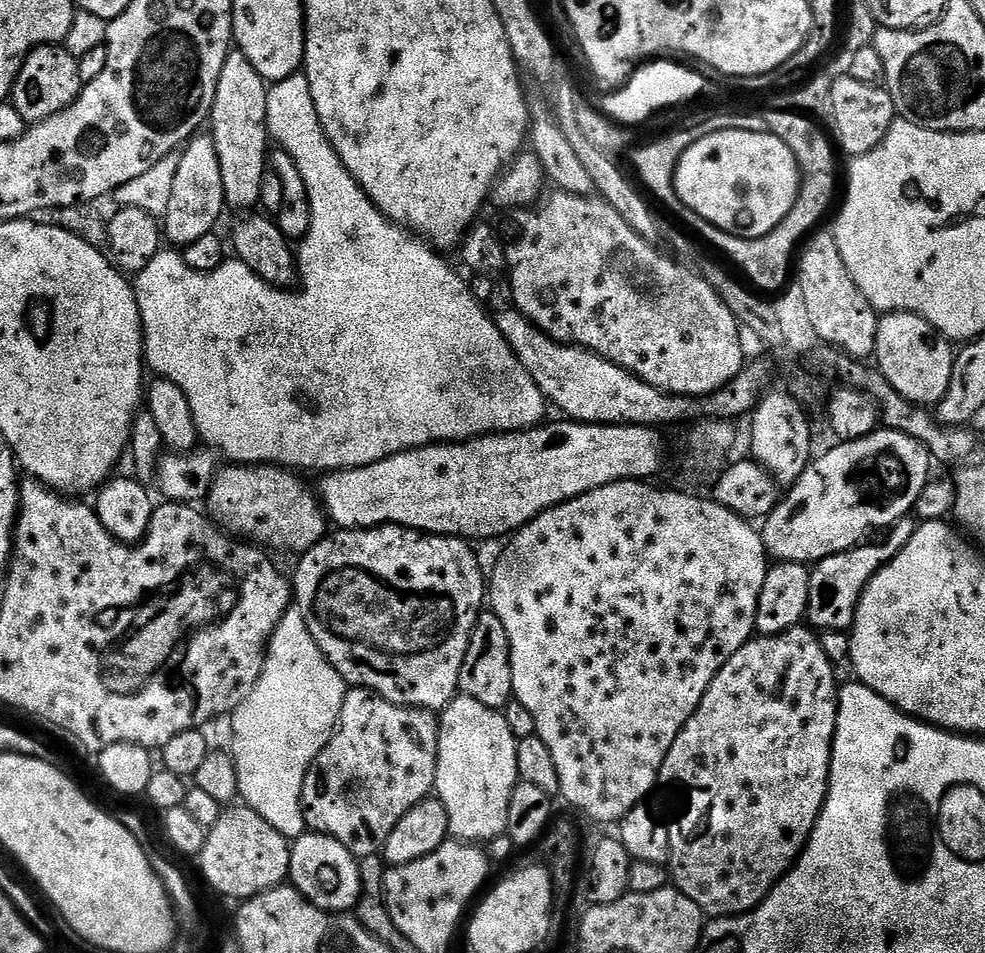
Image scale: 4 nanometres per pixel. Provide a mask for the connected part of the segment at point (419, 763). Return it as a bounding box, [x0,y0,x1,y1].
[304,687,440,858]

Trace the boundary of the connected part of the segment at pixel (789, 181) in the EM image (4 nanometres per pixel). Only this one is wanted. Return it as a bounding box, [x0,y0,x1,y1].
[675,127,800,240]

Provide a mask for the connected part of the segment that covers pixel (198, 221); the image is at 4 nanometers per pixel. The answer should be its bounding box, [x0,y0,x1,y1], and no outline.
[162,134,226,246]

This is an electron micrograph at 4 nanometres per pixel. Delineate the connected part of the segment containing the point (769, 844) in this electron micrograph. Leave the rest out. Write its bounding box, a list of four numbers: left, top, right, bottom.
[659,626,840,917]

